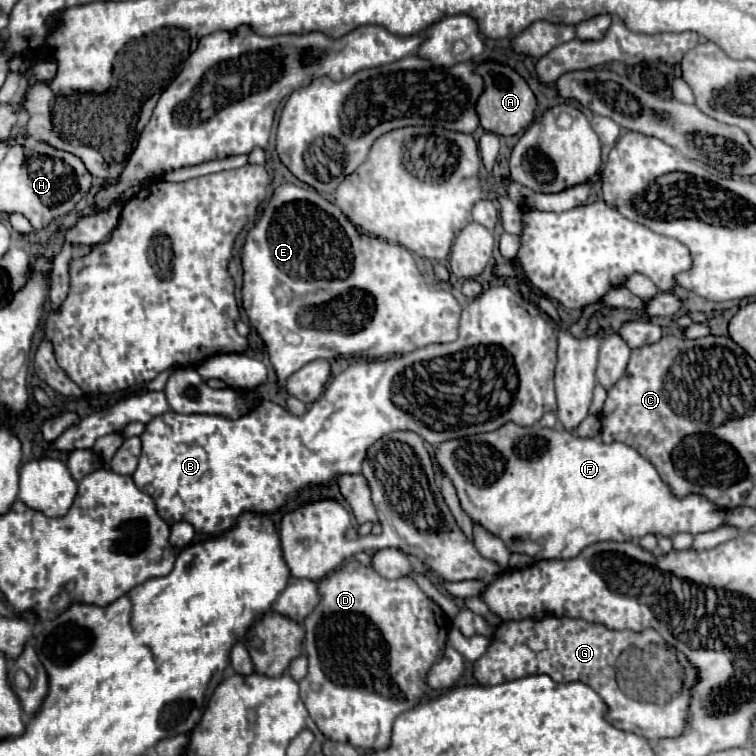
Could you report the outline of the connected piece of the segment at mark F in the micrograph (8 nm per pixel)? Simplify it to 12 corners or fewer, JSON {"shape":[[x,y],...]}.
{"shape":[[506,423],[436,461],[510,553],[714,531],[624,443]]}

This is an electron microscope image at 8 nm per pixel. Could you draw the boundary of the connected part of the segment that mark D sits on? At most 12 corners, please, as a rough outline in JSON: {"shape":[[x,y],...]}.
{"shape":[[356,559],[318,583],[300,699],[386,749],[450,619]]}

